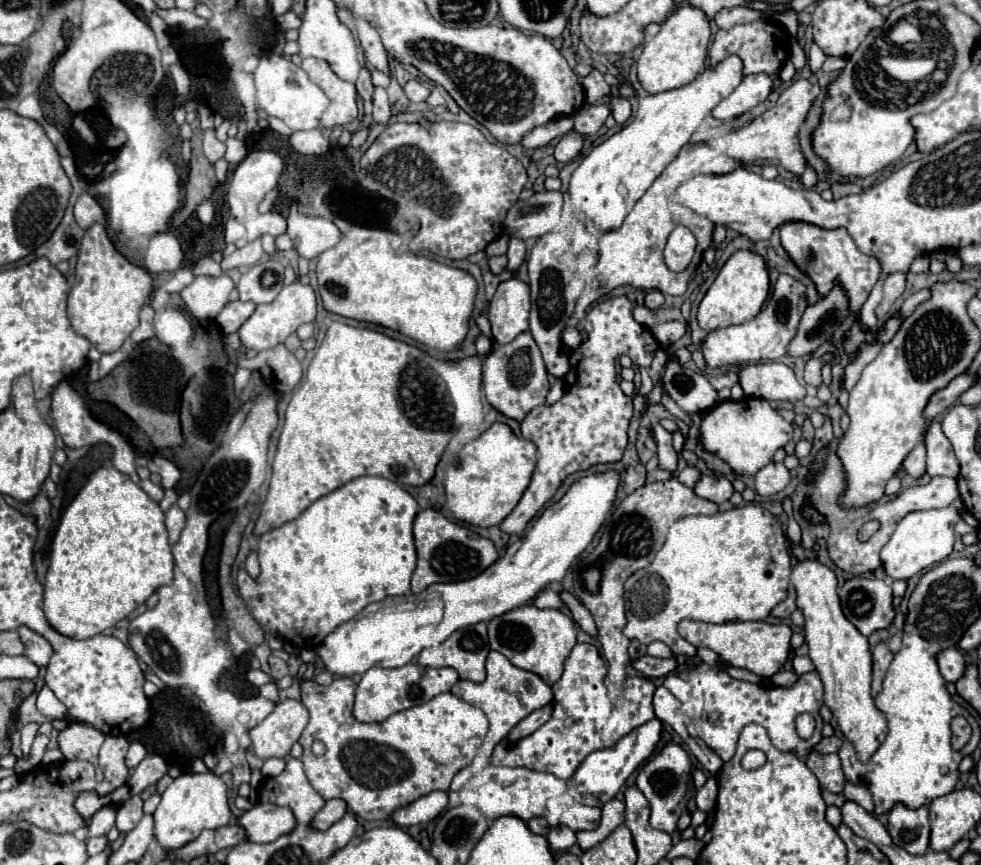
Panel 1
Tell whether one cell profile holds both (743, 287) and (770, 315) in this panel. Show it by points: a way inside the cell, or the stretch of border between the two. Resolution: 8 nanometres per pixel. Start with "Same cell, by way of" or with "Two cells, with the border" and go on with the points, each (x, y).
Two cells, with the border (708, 332), (723, 329), (724, 327), (741, 325), (753, 319), (762, 310), (765, 302), (767, 302), (771, 290)

